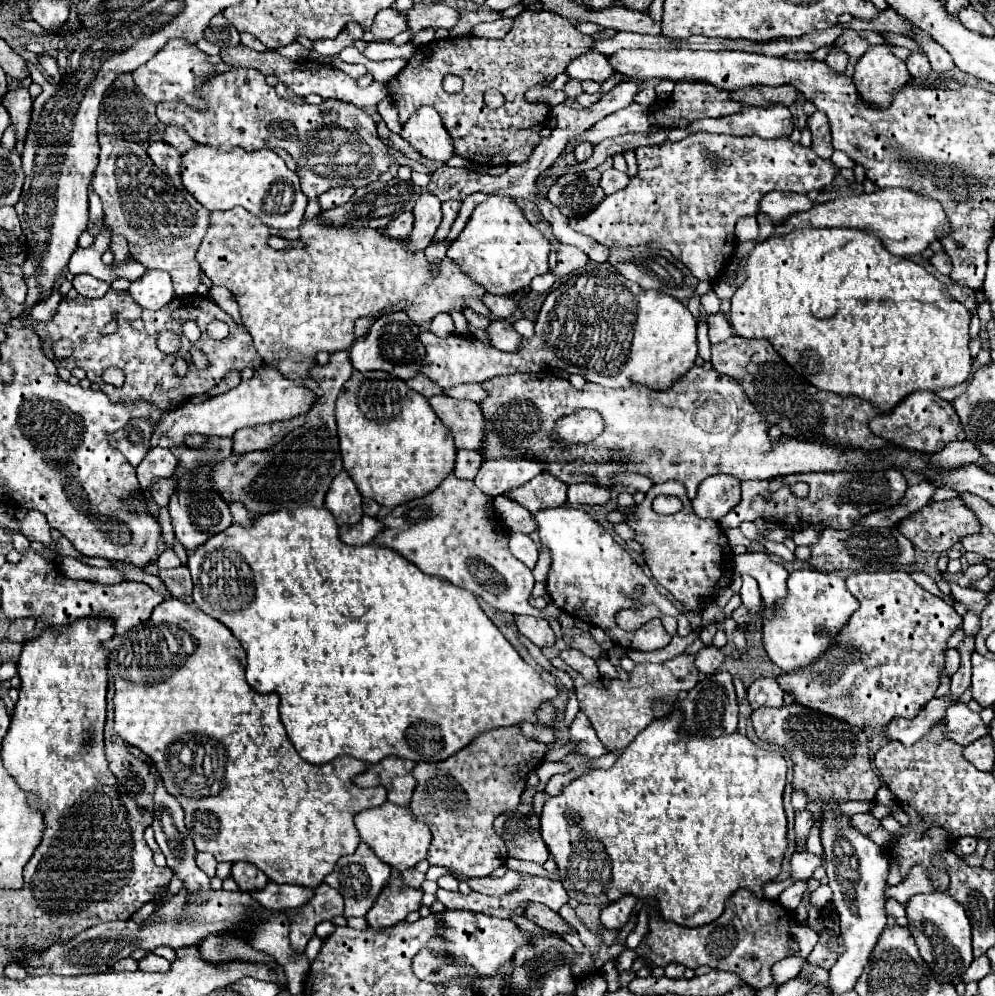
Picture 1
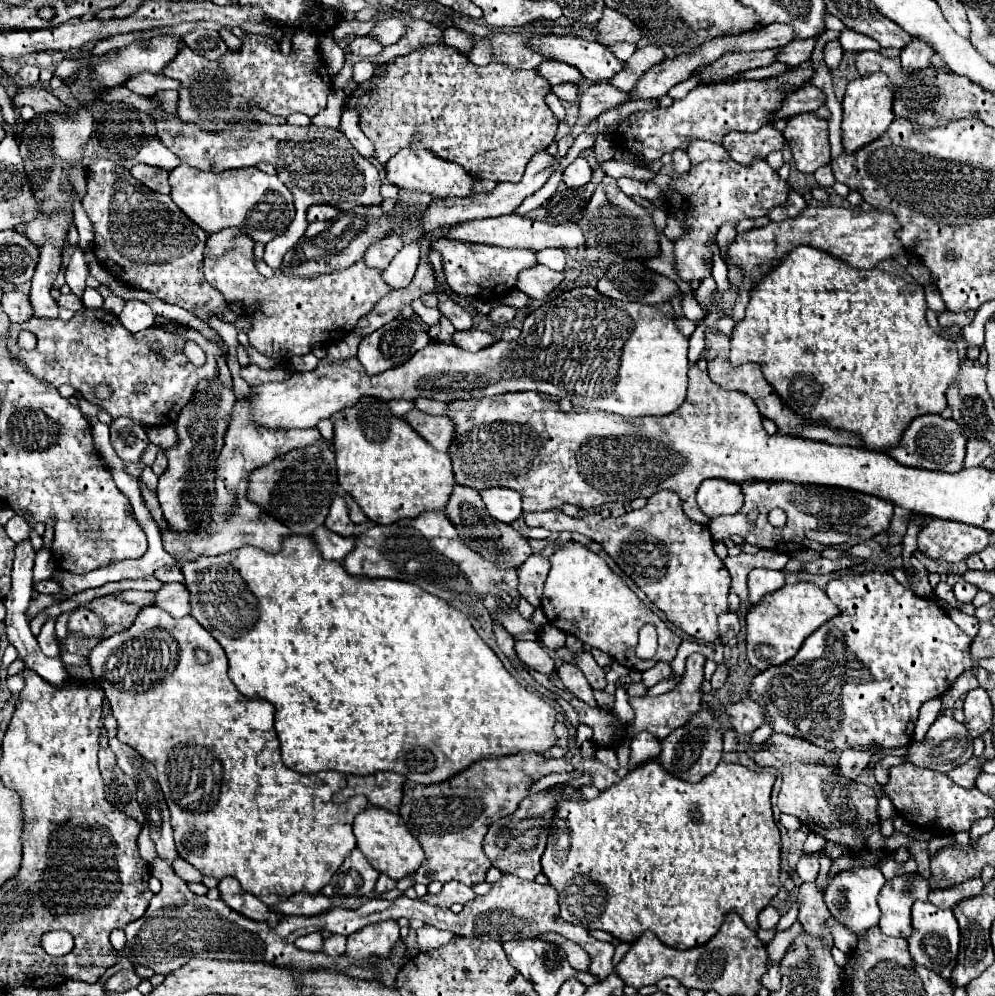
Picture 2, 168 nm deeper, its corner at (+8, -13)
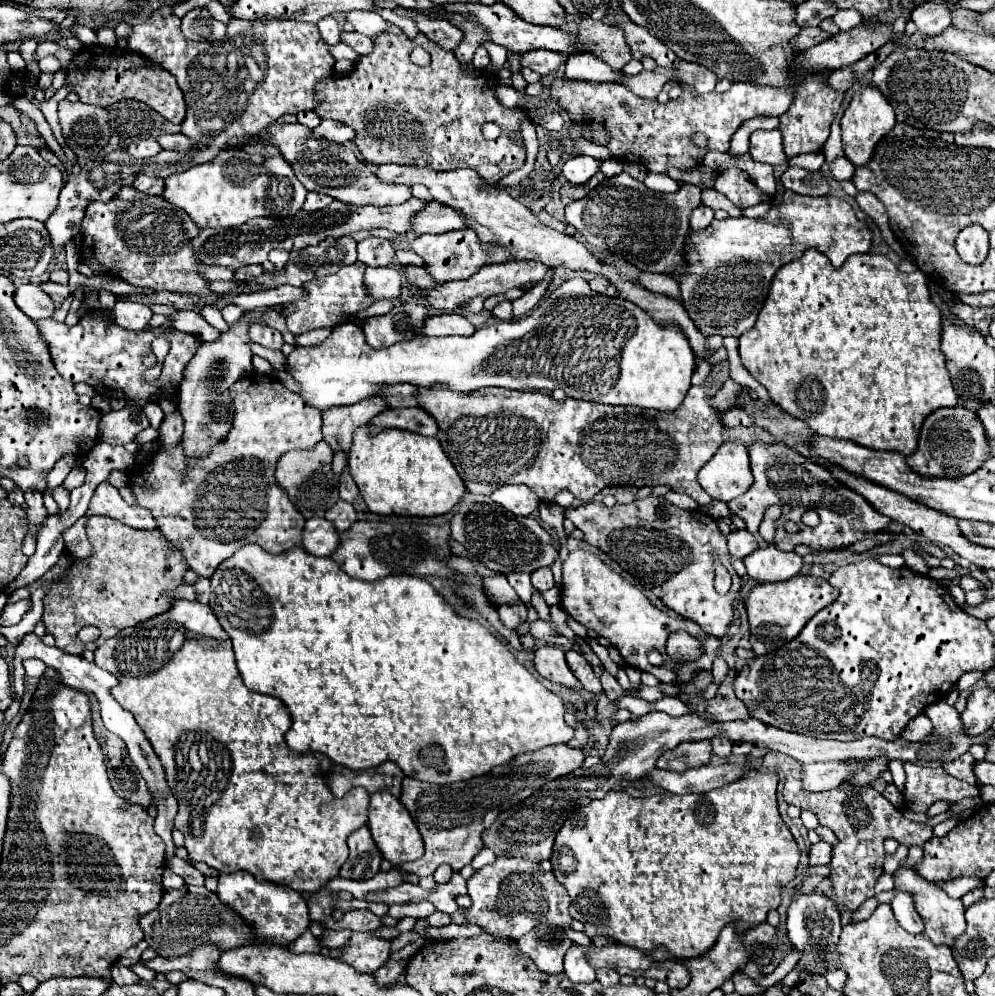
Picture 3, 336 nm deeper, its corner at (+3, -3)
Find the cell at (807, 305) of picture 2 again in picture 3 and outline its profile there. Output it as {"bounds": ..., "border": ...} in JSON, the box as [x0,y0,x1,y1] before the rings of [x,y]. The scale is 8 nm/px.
{"bounds":[739,249,957,455],"border":[[[807,249],[803,257],[797,261],[791,261],[775,273],[775,281],[771,281],[771,289],[767,295],[767,301],[763,303],[763,309],[759,311],[755,327],[751,327],[747,333],[739,337],[739,357],[743,367],[769,391],[775,405],[779,405],[785,413],[805,421],[815,433],[837,437],[837,439],[849,439],[859,445],[881,449],[881,451],[901,451],[903,455],[911,455],[917,447],[917,437],[923,419],[933,413],[939,407],[953,407],[957,403],[957,395],[953,391],[945,357],[941,347],[941,331],[943,331],[943,317],[941,311],[933,305],[929,289],[927,289],[927,277],[917,270],[913,273],[901,273],[893,261],[889,261],[885,255],[851,255],[839,269],[835,269],[823,253],[817,249]]]}

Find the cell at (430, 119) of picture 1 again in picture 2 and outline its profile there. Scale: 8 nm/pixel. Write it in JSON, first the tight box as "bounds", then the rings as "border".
{"bounds":[386,143,476,197],"border":[[[414,143],[412,147],[406,147],[402,151],[398,151],[398,155],[394,155],[394,159],[390,159],[386,163],[386,179],[406,191],[420,191],[420,193],[428,193],[430,197],[472,197],[476,195],[474,191],[474,179],[456,163],[438,159],[436,155],[430,155],[430,151],[422,149],[420,143]]]}

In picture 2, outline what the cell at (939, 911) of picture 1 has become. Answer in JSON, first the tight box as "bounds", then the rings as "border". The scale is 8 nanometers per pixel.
{"bounds":[908,901,960,979],"border":[[[918,901],[912,907],[912,927],[914,933],[908,939],[912,959],[924,967],[930,967],[934,973],[950,979],[950,971],[956,965],[958,943],[960,943],[960,933],[958,933],[958,923],[954,919],[954,913],[950,909],[940,909],[928,901]]]}

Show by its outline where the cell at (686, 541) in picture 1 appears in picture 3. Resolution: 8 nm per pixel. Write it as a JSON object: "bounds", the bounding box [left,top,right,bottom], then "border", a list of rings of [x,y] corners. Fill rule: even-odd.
{"bounds":[563,497,741,639],"border":[[[645,497],[629,505],[617,503],[613,507],[607,507],[601,501],[589,501],[581,507],[565,509],[563,515],[585,533],[587,543],[603,549],[627,573],[637,577],[645,589],[653,591],[669,609],[695,621],[707,635],[719,639],[725,635],[733,619],[733,603],[739,595],[741,579],[731,567],[725,535],[719,531],[711,515],[679,509],[665,497]],[[713,549],[719,553],[721,563],[733,579],[727,595],[719,595],[713,587]]]}

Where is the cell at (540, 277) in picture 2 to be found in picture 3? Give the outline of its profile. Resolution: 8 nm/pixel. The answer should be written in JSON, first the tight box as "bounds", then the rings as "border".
{"bounds":[421,261,549,313],"border":[[[509,261],[509,263],[501,263],[501,265],[487,265],[485,269],[479,269],[471,279],[447,281],[447,283],[437,285],[433,291],[421,291],[421,295],[427,297],[429,305],[441,313],[451,313],[457,307],[471,311],[471,313],[479,313],[483,309],[483,301],[487,297],[505,293],[511,287],[525,287],[529,283],[537,285],[543,281],[547,271],[549,271],[549,267],[543,265],[541,261]]]}

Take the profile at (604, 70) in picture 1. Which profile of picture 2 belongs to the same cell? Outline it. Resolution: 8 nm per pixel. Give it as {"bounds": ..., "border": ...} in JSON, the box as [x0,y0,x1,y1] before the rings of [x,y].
{"bounds":[536,61,584,85],"border":[[[542,61],[536,67],[536,73],[540,77],[544,77],[550,85],[560,85],[560,83],[582,83],[584,77],[580,71],[576,71],[576,67],[558,63],[558,61]]]}

